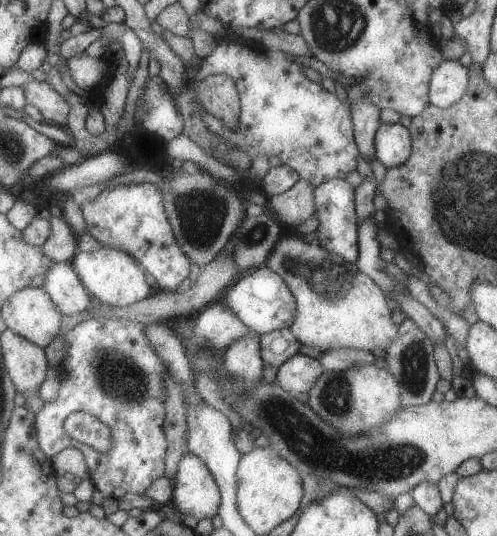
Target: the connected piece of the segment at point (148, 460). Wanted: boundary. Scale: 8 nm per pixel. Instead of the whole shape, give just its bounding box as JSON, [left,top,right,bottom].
[37,315,169,500]

